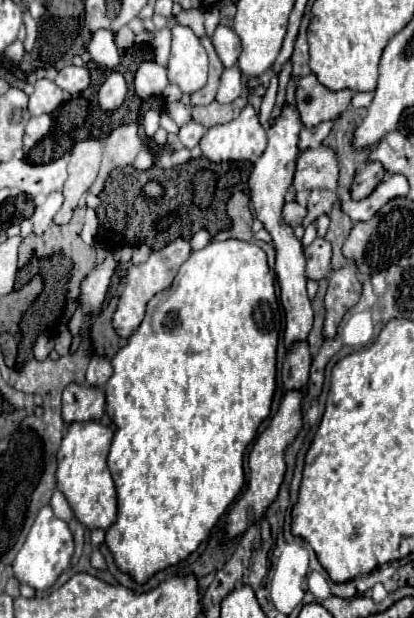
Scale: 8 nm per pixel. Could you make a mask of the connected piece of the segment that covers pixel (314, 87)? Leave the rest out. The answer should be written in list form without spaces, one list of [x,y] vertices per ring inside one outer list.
[[[309,74],[299,80],[295,92],[295,104],[301,114],[303,126],[315,126],[323,120],[335,120],[351,104],[353,92],[349,88],[333,92],[319,84],[319,80]]]

